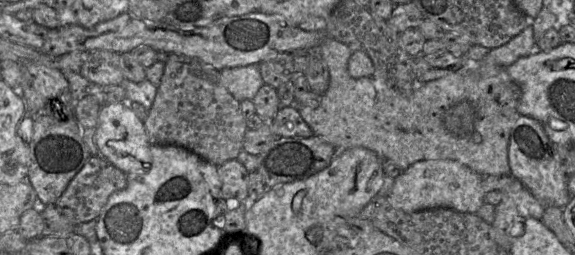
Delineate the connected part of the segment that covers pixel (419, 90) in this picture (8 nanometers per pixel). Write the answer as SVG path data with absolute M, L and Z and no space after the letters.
M532 24L506 44L490 49L482 60L465 60L464 66L444 77L418 85L414 83L411 94L403 94L373 77L351 77L348 62L352 50L329 35L317 48L320 48L320 56L328 66L329 87L321 96L321 103L317 108L298 106L298 111L314 135L334 146L337 151L363 147L374 151L381 159L391 160L400 172L418 161L449 159L460 162L482 176L510 174L509 139L511 130L520 116L517 106L521 89L510 79L506 68L519 58L535 51L536 41Z

